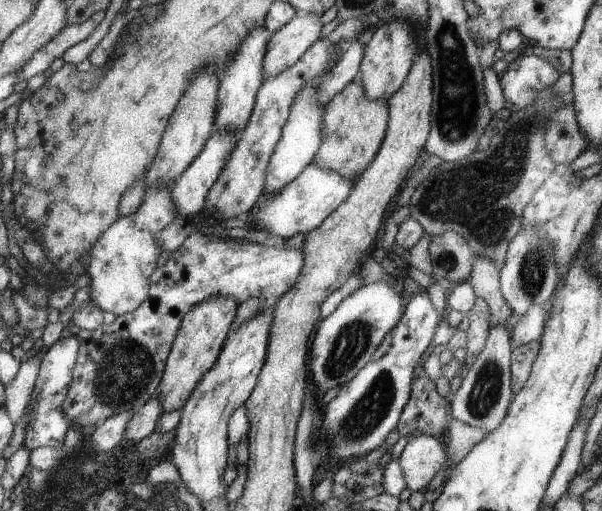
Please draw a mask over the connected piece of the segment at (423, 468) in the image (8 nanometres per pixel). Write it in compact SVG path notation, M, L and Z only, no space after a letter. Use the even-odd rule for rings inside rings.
M419 435L408 441L398 461L406 486L413 493L429 487L446 466L447 454L437 438Z

